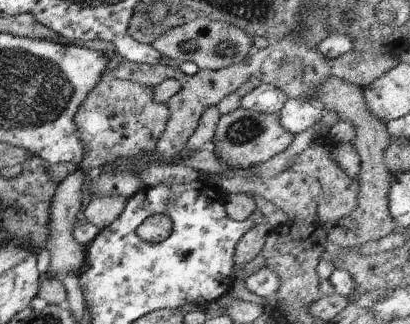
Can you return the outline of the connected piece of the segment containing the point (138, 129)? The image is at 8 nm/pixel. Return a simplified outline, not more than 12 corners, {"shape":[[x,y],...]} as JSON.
{"shape":[[101,77],[73,117],[90,177],[156,149],[153,87]]}

